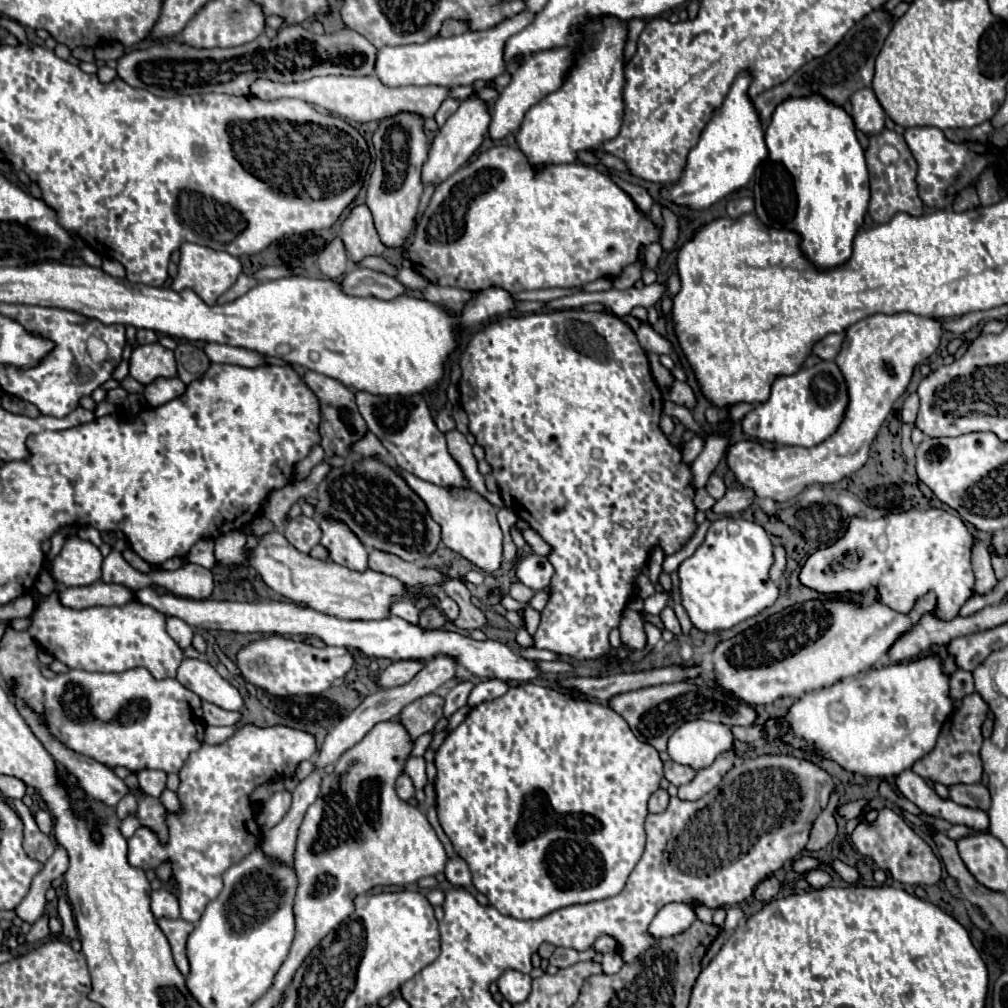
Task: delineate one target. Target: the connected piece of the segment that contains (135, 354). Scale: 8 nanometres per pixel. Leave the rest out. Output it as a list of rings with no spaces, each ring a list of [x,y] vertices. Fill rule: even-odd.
[[[158,342],[134,348],[130,358],[130,376],[140,384],[150,384],[156,378],[176,378],[174,352],[166,350]]]

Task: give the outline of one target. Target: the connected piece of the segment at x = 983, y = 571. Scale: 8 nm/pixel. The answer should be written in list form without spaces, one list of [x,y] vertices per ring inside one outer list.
[[[976,539],[971,550],[972,572],[974,572],[974,578],[976,578],[974,590],[978,594],[990,592],[996,584],[996,576],[994,576],[994,570],[992,570],[989,552],[982,543],[982,541]]]

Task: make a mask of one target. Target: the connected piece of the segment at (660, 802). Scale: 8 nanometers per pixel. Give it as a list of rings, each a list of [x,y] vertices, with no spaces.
[[[656,790],[648,802],[648,812],[664,812],[668,806],[668,792],[666,790]]]

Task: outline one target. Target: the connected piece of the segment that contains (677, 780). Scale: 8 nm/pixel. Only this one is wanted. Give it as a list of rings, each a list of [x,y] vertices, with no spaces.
[[[668,760],[664,762],[664,778],[674,784],[674,786],[682,786],[682,784],[688,784],[692,778],[694,778],[694,770],[688,768],[688,766],[682,766],[682,764],[676,764],[674,760]]]

